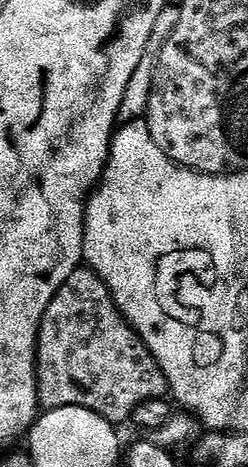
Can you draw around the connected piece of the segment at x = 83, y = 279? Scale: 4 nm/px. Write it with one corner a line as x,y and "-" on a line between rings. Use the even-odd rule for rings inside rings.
81,265
76,268
74,274
66,281
66,285
62,285
62,289
58,289
54,301
50,301
50,309
46,309
46,317
42,317
40,337
36,342
36,380
38,381
41,408
52,411
64,406
81,406
82,409
92,410
94,413
100,414
106,421
115,425
121,425
124,422
127,424
132,418
134,409
138,409
138,405
142,405
142,401
163,399
169,394
166,373
162,373
151,346
143,343
138,337
136,330
129,325
124,314
116,307
114,297
110,293
108,286
102,281
102,277
98,277
96,272
87,265

